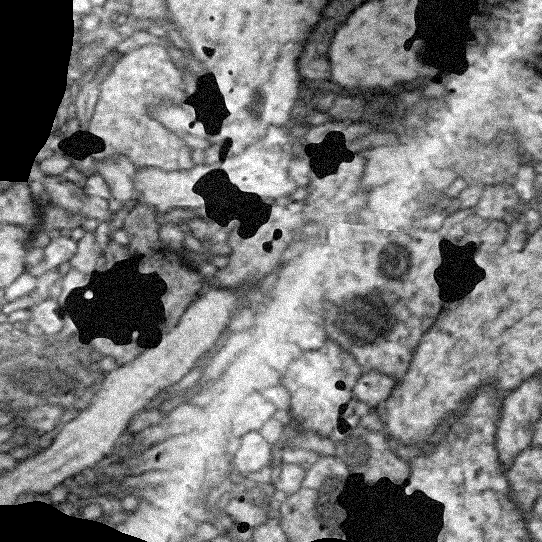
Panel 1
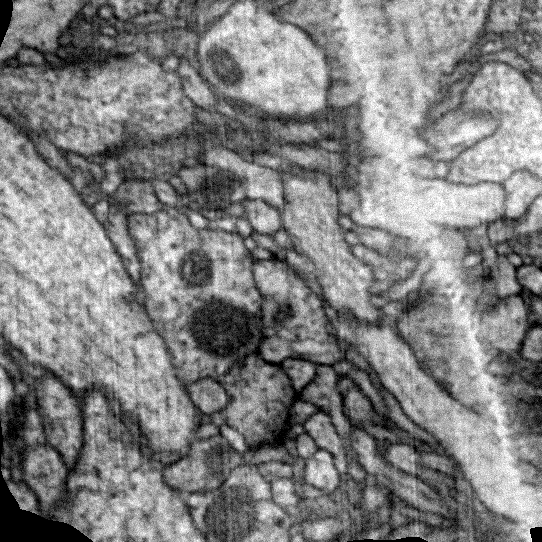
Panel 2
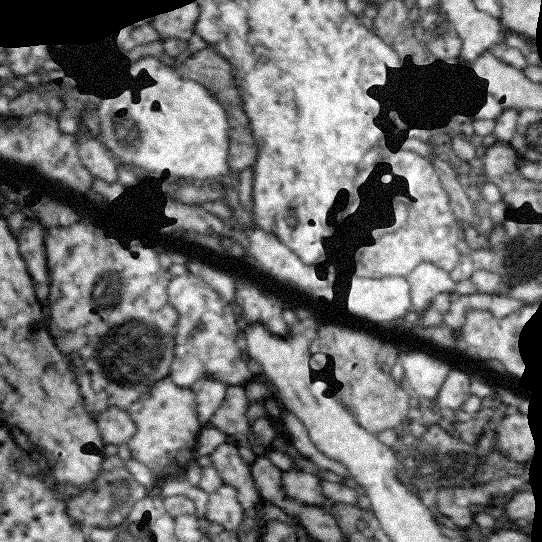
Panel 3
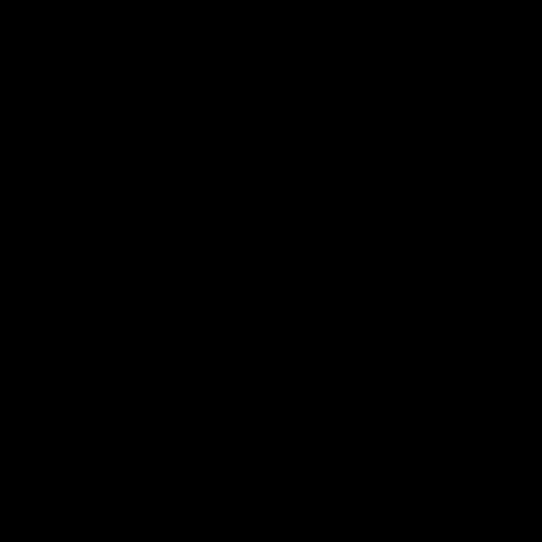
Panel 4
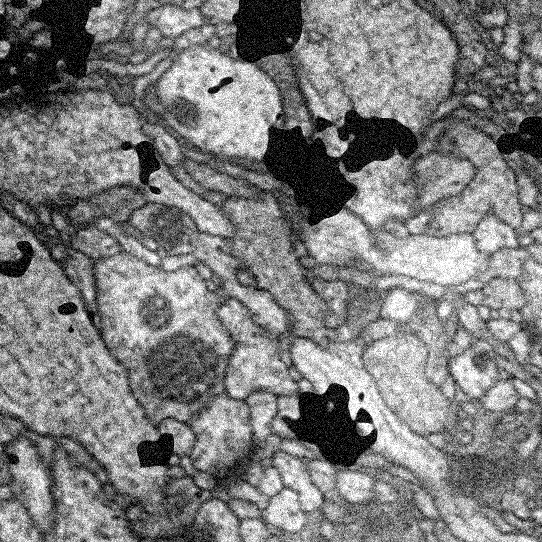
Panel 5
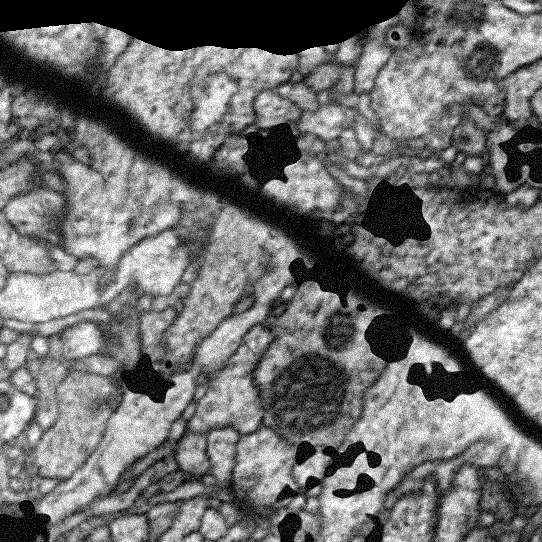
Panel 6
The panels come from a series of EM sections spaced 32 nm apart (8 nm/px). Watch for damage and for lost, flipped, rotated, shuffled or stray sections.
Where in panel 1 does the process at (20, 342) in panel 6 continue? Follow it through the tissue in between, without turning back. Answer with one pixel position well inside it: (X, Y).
(85, 259)

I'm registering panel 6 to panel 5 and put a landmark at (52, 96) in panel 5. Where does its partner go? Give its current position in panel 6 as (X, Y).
(452, 193)

